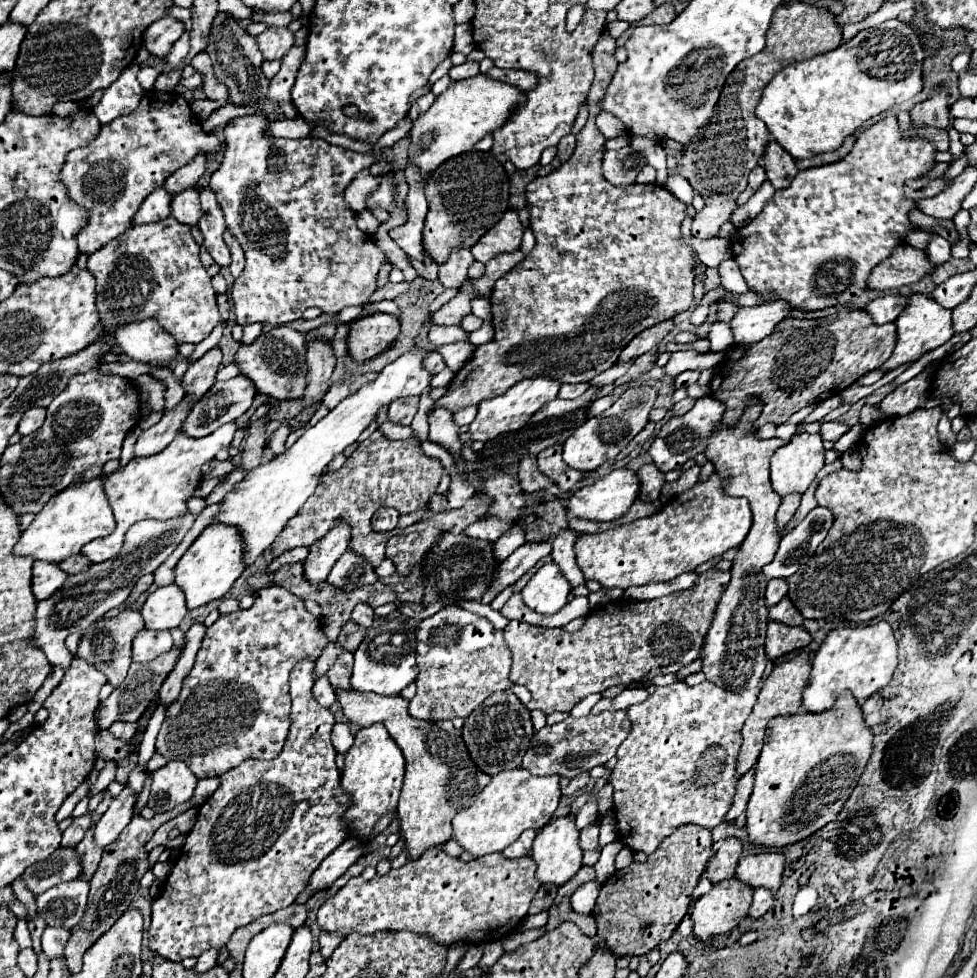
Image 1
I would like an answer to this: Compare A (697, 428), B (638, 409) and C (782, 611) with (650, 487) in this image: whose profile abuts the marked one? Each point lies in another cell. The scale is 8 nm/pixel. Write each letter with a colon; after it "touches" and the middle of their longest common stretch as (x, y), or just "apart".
A: touches (657, 467)
B: apart
C: apart

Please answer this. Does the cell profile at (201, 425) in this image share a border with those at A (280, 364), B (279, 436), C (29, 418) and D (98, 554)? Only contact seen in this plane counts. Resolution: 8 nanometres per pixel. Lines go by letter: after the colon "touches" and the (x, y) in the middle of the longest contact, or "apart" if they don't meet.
A: touches (251, 380)
B: apart
C: apart
D: touches (206, 434)

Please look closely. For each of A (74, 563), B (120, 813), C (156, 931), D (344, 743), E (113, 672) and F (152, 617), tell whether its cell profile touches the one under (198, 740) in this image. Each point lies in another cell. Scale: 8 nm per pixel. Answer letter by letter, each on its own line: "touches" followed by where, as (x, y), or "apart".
A: apart
B: apart
C: touches (289, 723)
D: apart
E: apart
F: apart

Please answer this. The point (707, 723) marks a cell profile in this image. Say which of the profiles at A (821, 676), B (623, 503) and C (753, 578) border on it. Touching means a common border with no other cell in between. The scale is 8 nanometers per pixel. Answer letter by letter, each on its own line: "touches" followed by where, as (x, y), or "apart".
A: apart
B: apart
C: touches (729, 690)

